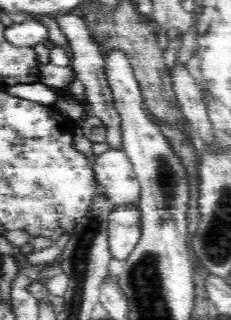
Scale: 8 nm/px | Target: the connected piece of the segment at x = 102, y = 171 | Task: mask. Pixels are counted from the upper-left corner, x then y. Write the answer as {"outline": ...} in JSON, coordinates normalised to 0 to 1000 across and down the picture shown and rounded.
{"outline":[[[476,459],[437,488],[416,488],[407,500],[407,534],[420,578],[446,591],[455,609],[489,641],[580,641],[584,631],[602,631],[610,591],[571,522],[567,503],[558,503],[541,475],[515,466]]]}

